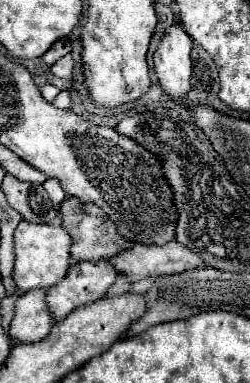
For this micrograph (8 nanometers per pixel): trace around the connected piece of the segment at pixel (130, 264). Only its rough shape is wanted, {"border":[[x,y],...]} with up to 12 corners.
{"border":[[175,239],[135,245],[111,259],[135,281],[183,273],[205,265]]}

